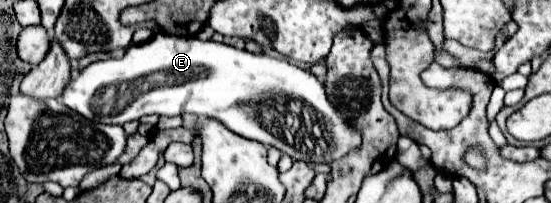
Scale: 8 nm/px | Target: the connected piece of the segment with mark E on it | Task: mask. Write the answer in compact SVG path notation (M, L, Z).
M157 31L151 41L127 47L123 57L91 63L79 73L77 79L69 81L61 99L75 113L91 121L113 125L123 125L151 113L193 113L197 117L211 117L245 139L275 147L281 153L287 153L293 161L305 163L331 163L359 149L361 145L361 131L337 111L325 93L325 85L311 71L297 67L287 59L275 59L265 53L253 55L245 49L237 49L225 43L165 35L163 31Z

